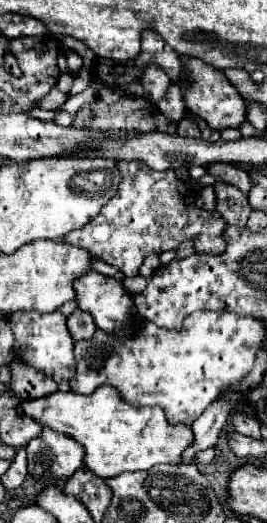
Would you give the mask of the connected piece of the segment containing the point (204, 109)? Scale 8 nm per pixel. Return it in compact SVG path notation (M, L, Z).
M186 60L184 62L186 72L188 72L188 84L182 86L184 92L184 102L186 108L190 112L194 112L196 116L200 116L202 120L206 120L206 124L212 130L226 130L226 128L240 128L246 122L246 104L242 100L242 96L238 94L238 90L234 90L234 86L230 86L230 82L226 82L226 76L220 70L214 70L212 66L200 62L200 60Z

